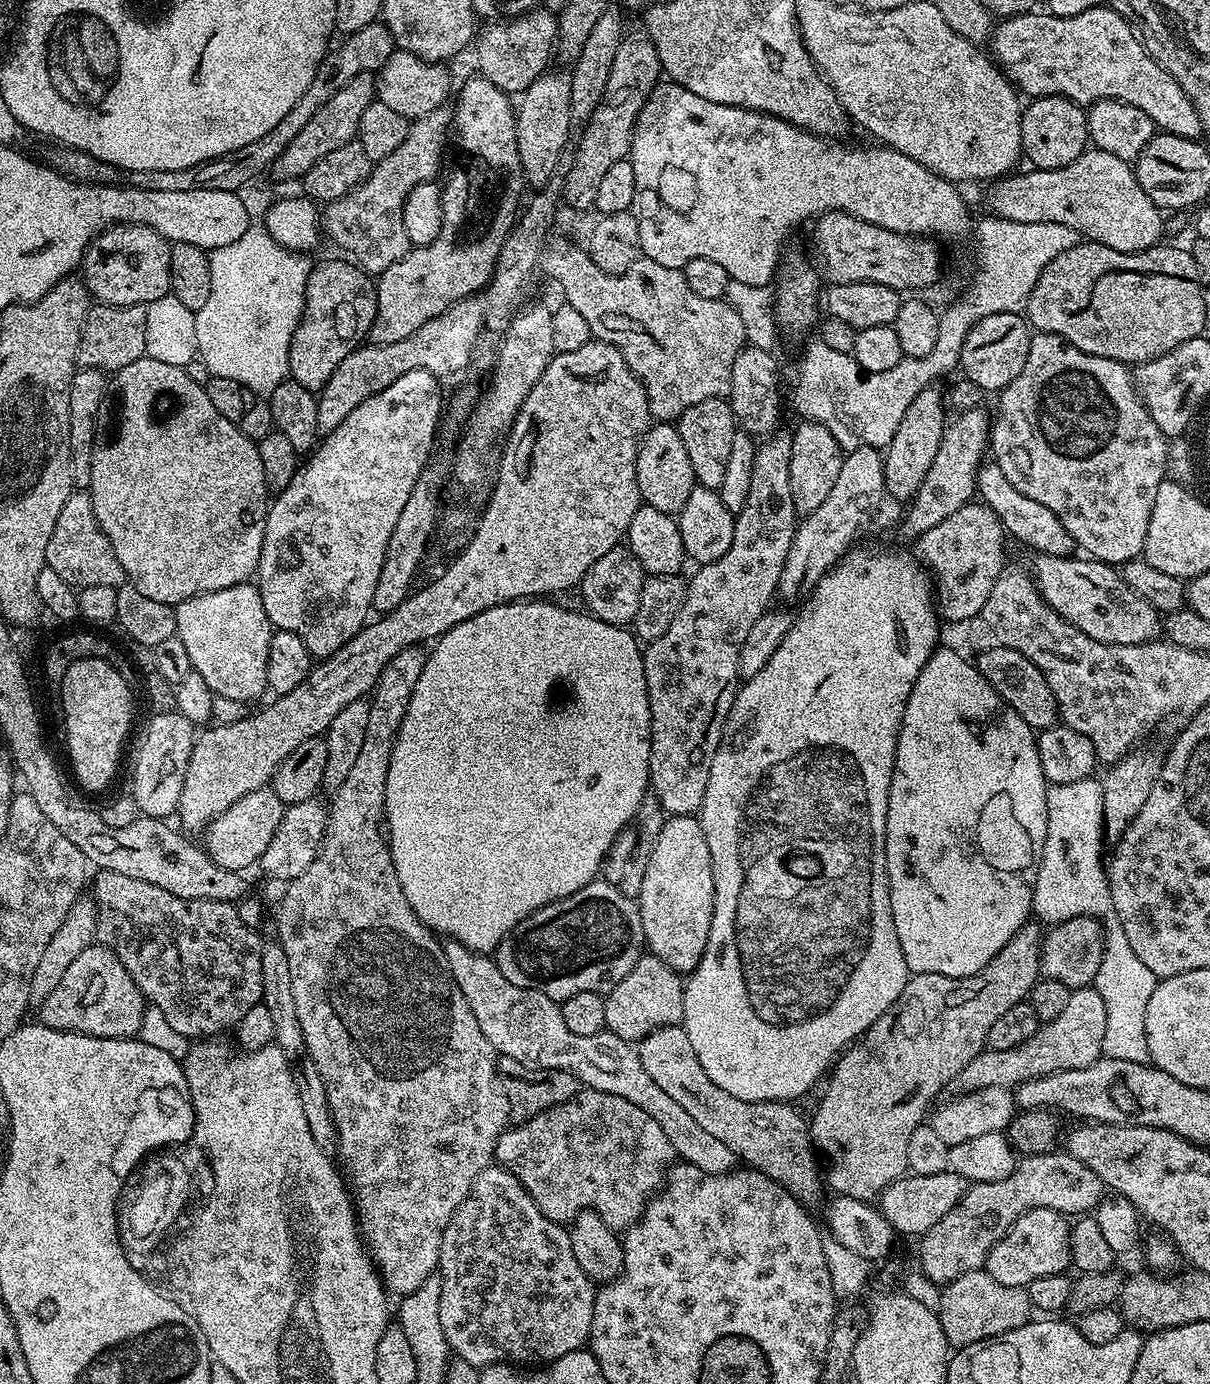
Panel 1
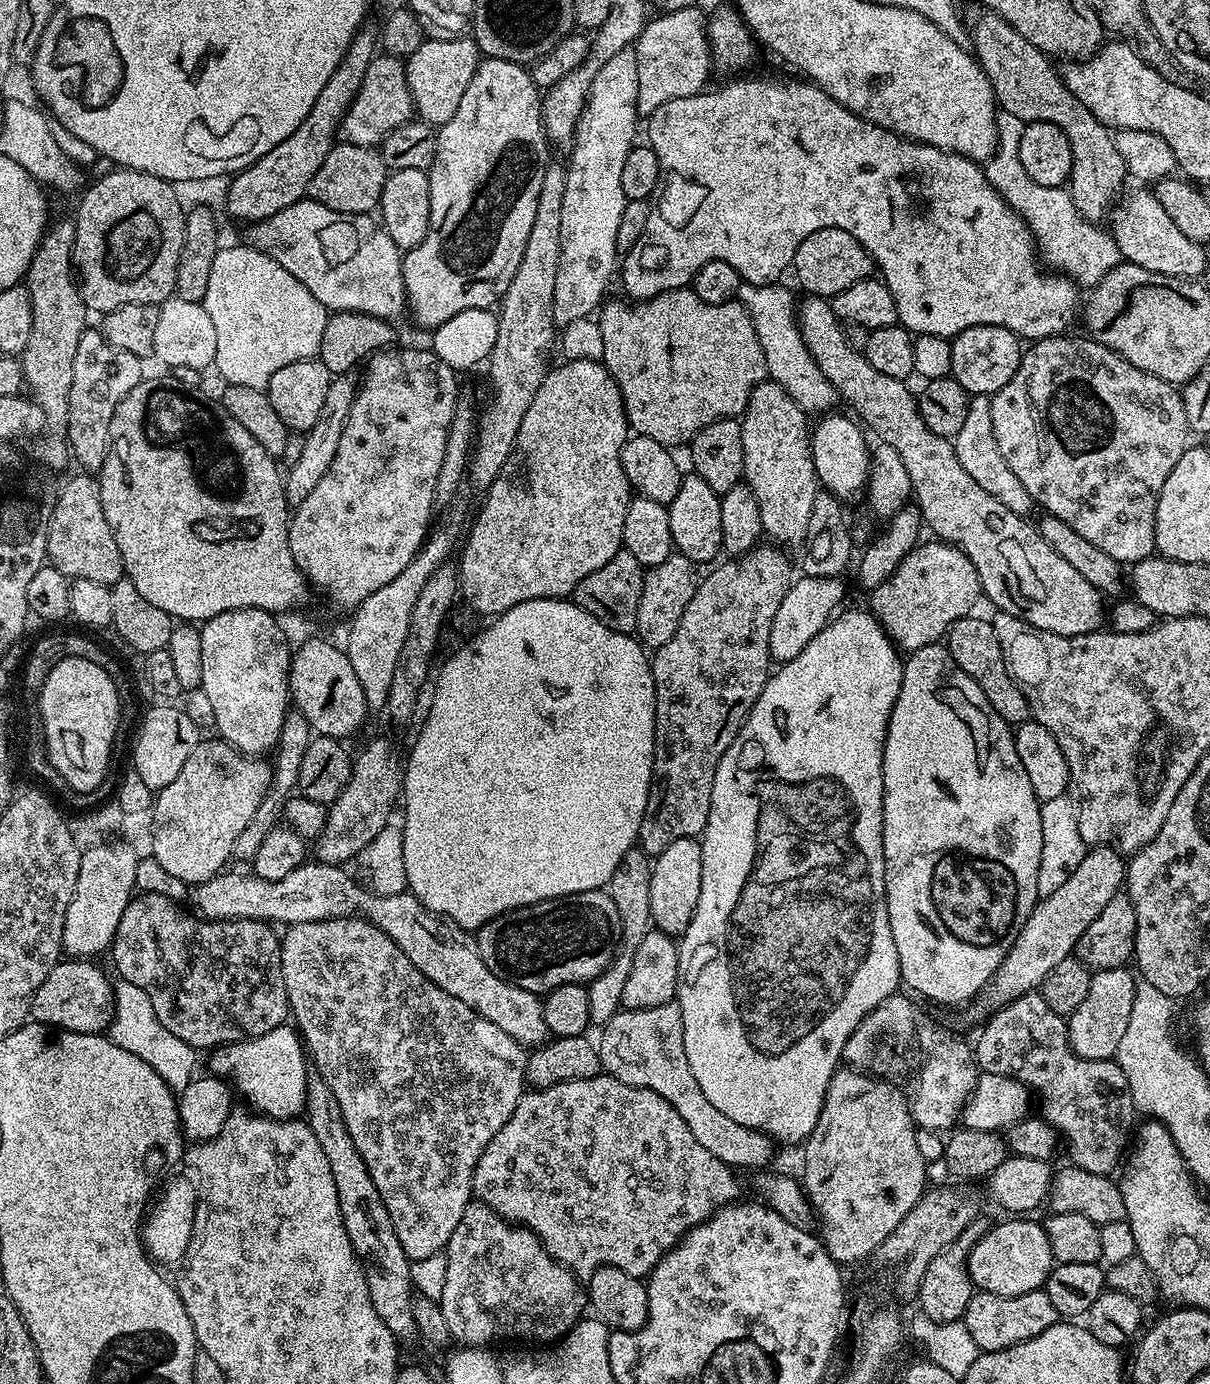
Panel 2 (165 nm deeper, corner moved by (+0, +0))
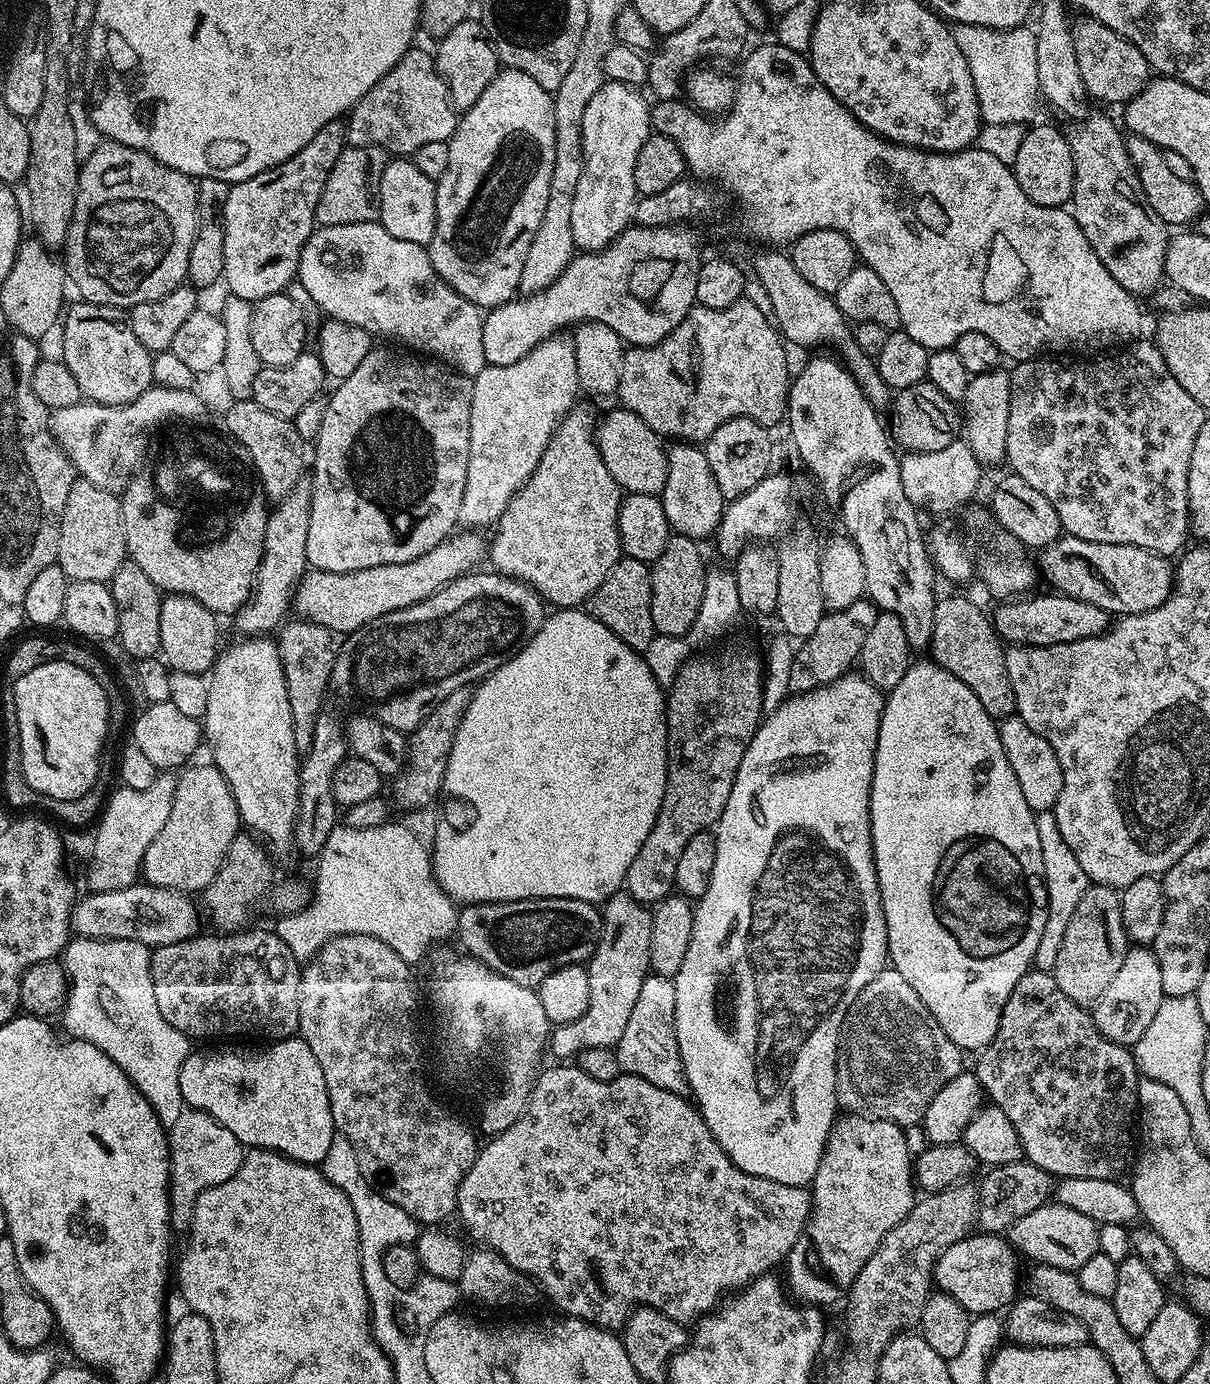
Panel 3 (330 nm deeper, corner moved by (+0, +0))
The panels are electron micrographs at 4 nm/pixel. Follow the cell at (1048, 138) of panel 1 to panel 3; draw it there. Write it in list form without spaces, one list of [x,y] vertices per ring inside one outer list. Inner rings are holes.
[[[1035,124],[1025,131],[1018,158],[1010,167],[1018,178],[1018,186],[1022,186],[1022,194],[1026,194],[1030,202],[1058,208],[1071,201],[1076,163],[1068,145],[1068,137],[1063,131],[1060,133],[1052,124]]]

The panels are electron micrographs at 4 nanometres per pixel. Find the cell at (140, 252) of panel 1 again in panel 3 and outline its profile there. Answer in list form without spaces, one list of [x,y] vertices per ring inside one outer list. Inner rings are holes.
[[[107,138],[99,141],[101,144],[89,154],[83,157],[80,166],[80,177],[78,178],[78,194],[74,202],[74,214],[70,222],[70,230],[62,245],[62,263],[67,279],[76,287],[76,292],[81,301],[86,304],[101,304],[102,306],[114,306],[131,310],[135,304],[142,302],[154,302],[170,290],[181,287],[185,283],[188,274],[188,263],[190,262],[190,246],[194,246],[194,234],[196,233],[196,180],[191,176],[182,174],[146,154],[142,150],[134,150],[130,146],[122,146],[118,142]]]

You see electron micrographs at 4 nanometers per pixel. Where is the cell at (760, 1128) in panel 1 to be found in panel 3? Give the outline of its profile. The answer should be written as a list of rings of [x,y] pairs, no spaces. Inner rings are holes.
[[[649,974],[646,982],[642,982],[638,1002],[634,1002],[634,1010],[630,1013],[630,1022],[626,1025],[622,1038],[616,1043],[614,1051],[621,1069],[627,1075],[646,1078],[646,1082],[654,1086],[662,1086],[662,1090],[680,1094],[687,1089],[688,1080],[684,1077],[684,1067],[676,1037],[675,993],[675,979]]]

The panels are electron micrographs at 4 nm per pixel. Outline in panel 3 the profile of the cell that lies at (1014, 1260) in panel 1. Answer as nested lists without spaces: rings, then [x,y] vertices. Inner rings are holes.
[[[969,1234],[946,1249],[938,1258],[934,1273],[935,1287],[954,1298],[973,1317],[1007,1309],[1017,1299],[1016,1287],[1022,1284],[1021,1261],[1007,1239],[1000,1234],[976,1235]]]

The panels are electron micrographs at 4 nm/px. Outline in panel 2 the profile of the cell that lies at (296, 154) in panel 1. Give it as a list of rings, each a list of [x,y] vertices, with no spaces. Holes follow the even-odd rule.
[[[377,54],[372,57],[372,61],[368,63],[366,78],[362,78],[362,86],[340,123],[339,135],[343,143],[376,148],[390,133],[398,130],[398,126],[413,119],[412,95],[406,82],[404,65],[405,61],[396,54]]]

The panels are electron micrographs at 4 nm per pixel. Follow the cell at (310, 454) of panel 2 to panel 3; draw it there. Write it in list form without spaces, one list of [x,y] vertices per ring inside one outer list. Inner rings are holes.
[[[302,478],[269,511],[264,535],[264,549],[256,571],[256,582],[249,600],[235,613],[236,628],[245,637],[271,633],[281,627],[284,611],[289,611],[290,599],[296,586],[309,567],[306,558],[306,533],[310,531],[310,506],[312,505],[312,481]]]

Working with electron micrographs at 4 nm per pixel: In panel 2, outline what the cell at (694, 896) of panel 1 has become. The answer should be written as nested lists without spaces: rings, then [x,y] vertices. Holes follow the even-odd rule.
[[[687,836],[672,842],[655,857],[650,878],[650,914],[653,925],[667,936],[684,935],[690,918],[694,918],[698,906],[698,894],[702,890],[702,850],[700,840]]]

